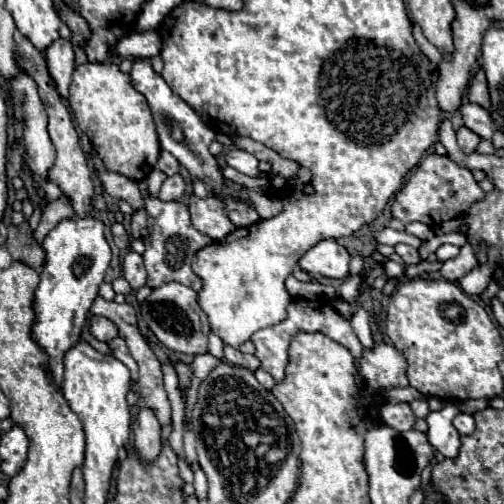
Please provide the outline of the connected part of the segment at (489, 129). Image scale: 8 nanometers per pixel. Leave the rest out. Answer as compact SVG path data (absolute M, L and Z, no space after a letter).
M470 103L470 105L462 105L460 113L464 117L464 125L470 127L474 133L478 133L482 139L492 137L492 133L494 133L492 117L484 107L480 107L476 103Z

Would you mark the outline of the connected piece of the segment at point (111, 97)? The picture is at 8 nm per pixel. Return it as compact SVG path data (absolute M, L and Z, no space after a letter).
M116 61L78 65L74 69L68 101L78 127L94 145L98 157L104 163L104 169L120 173L134 181L148 177L146 163L150 173L160 155L156 123L152 119L152 111L148 109L146 97L132 87L130 75L122 73Z

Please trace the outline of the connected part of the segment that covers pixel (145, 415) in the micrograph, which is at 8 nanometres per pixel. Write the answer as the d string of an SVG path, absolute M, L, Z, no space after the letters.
M140 407L136 419L132 421L132 431L134 431L134 445L140 451L140 455L146 461L154 461L162 445L162 439L160 439L162 425L156 413L152 413L152 409L148 407Z

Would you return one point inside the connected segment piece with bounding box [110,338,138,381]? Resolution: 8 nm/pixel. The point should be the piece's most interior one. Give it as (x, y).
(118, 347)

